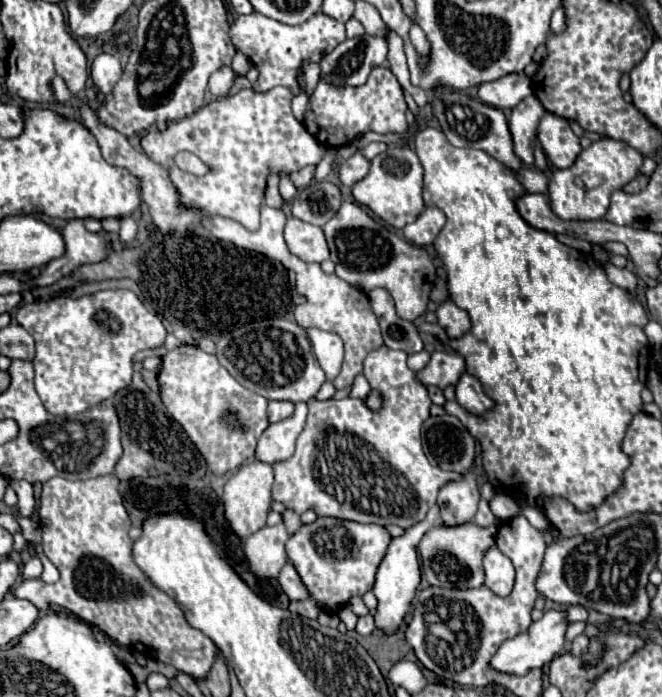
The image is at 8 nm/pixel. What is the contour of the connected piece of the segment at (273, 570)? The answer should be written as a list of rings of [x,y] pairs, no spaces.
[[[285,524],[263,526],[259,532],[253,532],[245,538],[243,550],[249,560],[251,572],[263,578],[277,576],[283,564],[287,562],[285,542],[289,540],[289,532]]]

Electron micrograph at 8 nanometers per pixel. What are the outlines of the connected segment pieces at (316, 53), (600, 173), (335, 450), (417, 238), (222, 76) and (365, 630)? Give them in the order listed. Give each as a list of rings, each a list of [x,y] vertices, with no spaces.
[[[251,12],[247,16],[235,18],[229,28],[229,36],[235,48],[247,54],[247,58],[253,60],[253,66],[259,72],[259,78],[253,84],[255,92],[267,92],[275,86],[285,86],[291,88],[293,96],[303,92],[297,82],[297,76],[303,72],[303,62],[319,62],[325,54],[329,54],[337,44],[347,38],[345,26],[337,20],[331,20],[323,12],[317,12],[311,20],[299,26],[285,26],[271,18],[263,18],[259,12]]]
[[[601,138],[585,148],[575,164],[565,170],[555,170],[549,180],[549,198],[553,212],[563,220],[601,220],[609,210],[609,196],[629,184],[643,164],[641,152],[623,140]]]
[[[381,346],[371,350],[365,358],[365,378],[371,388],[381,394],[381,410],[371,410],[365,404],[365,398],[343,398],[343,400],[309,400],[309,416],[303,432],[297,438],[295,454],[289,460],[273,464],[275,482],[273,482],[273,500],[283,502],[289,510],[303,514],[313,510],[317,516],[333,516],[341,520],[369,522],[369,524],[397,524],[409,528],[423,520],[427,508],[437,500],[437,492],[443,484],[459,480],[459,472],[445,472],[431,466],[423,448],[419,430],[421,424],[429,418],[429,393],[417,380],[417,374],[407,366],[407,354],[403,350],[391,350]]]
[[[425,208],[419,218],[403,228],[403,236],[415,246],[429,246],[445,224],[445,216],[437,208]]]
[[[223,66],[223,68],[219,68],[217,72],[211,74],[211,78],[209,78],[209,90],[215,96],[227,96],[229,90],[231,90],[231,86],[233,86],[233,82],[235,82],[233,70],[229,66]]]
[[[361,616],[359,620],[357,620],[357,626],[355,626],[355,632],[357,634],[363,634],[363,636],[367,636],[367,634],[371,634],[375,630],[375,622],[373,622],[373,616]]]

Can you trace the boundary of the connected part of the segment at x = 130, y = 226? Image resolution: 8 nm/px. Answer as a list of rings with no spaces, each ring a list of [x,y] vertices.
[[[131,216],[121,218],[121,232],[119,232],[121,240],[129,242],[129,240],[135,238],[135,234],[137,234],[137,222],[135,222],[135,218],[131,218]]]

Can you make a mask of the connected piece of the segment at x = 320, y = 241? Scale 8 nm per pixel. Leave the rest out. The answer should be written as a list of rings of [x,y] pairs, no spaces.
[[[289,218],[285,226],[285,242],[289,250],[305,262],[323,262],[329,258],[329,248],[319,226]]]

